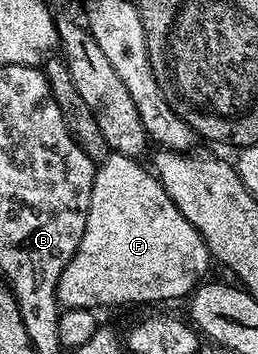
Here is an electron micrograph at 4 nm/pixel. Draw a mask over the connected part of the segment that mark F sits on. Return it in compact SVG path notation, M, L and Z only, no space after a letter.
M110 154L104 160L99 161L94 186L90 194L86 234L82 234L82 242L78 242L78 250L74 254L74 258L70 258L66 270L62 270L62 278L58 278L56 299L60 301L64 308L101 310L100 308L112 308L115 304L156 304L159 300L176 300L179 296L185 295L184 297L187 297L195 292L201 281L207 277L204 275L208 272L208 264L210 265L210 253L202 234L198 234L198 230L194 226L190 226L190 222L186 222L186 218L182 218L182 214L178 210L178 206L174 206L170 194L166 194L166 190L160 185L155 175L147 167L144 169L140 163L139 159L119 154Z

